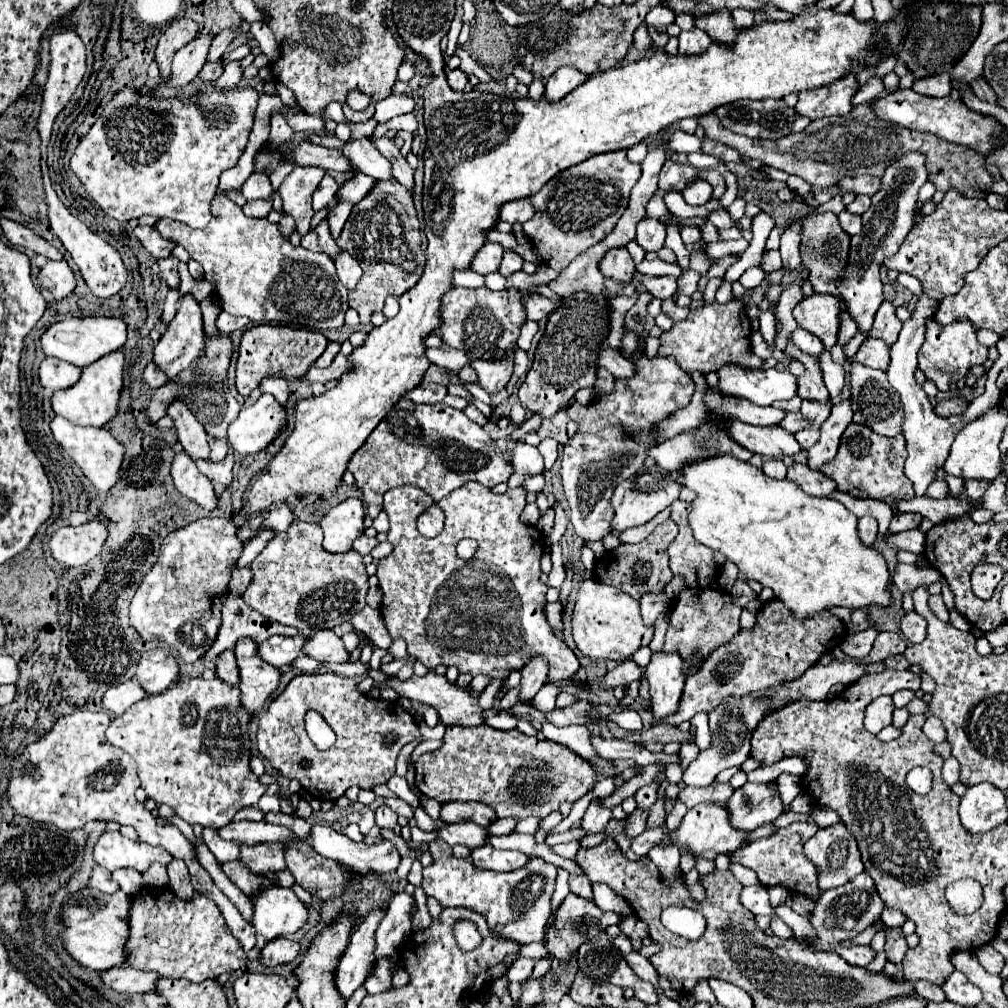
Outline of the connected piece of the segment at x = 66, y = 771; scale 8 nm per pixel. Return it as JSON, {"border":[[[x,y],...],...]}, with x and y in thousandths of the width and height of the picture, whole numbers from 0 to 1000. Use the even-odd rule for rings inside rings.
{"border":[[[72,706],[68,710],[57,712],[53,722],[43,732],[31,736],[23,748],[9,752],[9,778],[5,786],[9,800],[19,810],[25,810],[33,815],[55,817],[59,823],[82,821],[90,813],[132,819],[140,835],[160,839],[172,851],[182,851],[186,855],[191,881],[197,887],[213,893],[229,927],[241,937],[243,942],[249,942],[253,938],[251,919],[211,877],[205,863],[195,855],[191,837],[180,827],[176,819],[158,819],[150,806],[146,806],[142,798],[134,794],[134,782],[138,780],[136,758],[126,746],[106,736],[104,724],[108,718],[110,712],[104,706]]]}

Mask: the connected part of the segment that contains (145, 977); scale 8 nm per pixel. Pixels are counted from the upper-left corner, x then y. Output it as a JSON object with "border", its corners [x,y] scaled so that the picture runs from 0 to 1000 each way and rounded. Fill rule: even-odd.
{"border":[[[122,956],[122,958],[102,962],[100,972],[102,972],[102,976],[106,976],[106,980],[112,980],[116,984],[142,986],[142,984],[150,984],[154,980],[158,968],[152,964],[140,964],[134,960],[126,960]]]}

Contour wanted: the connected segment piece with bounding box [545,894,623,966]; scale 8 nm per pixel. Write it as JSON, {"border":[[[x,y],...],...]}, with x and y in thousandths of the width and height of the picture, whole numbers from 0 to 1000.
{"border":[[[564,887],[559,897],[555,899],[555,903],[551,905],[551,913],[545,917],[543,921],[543,929],[541,929],[541,940],[545,946],[549,946],[551,950],[555,950],[559,954],[559,958],[564,958],[568,946],[572,944],[574,937],[580,937],[582,933],[590,931],[594,925],[598,925],[602,919],[606,917],[614,917],[618,911],[612,909],[610,905],[598,905],[590,899],[590,895],[574,891],[570,887]]]}

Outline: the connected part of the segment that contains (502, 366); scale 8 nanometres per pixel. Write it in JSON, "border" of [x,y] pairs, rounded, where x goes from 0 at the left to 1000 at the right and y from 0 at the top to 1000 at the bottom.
{"border":[[[509,347],[501,357],[471,357],[467,359],[467,365],[473,369],[473,381],[485,391],[493,391],[509,371]]]}

